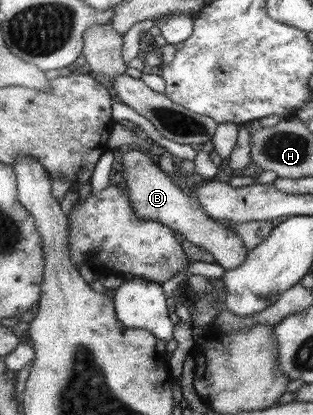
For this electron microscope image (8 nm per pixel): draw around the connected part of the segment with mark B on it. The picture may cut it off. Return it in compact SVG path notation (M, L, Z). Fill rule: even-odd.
M129 150L123 155L122 165L125 189L129 193L131 209L137 217L145 218L145 221L157 221L173 232L185 236L193 245L211 253L217 265L221 265L225 270L243 265L249 252L243 241L231 229L211 219L209 214L198 206L195 198L186 195L186 192L160 169L158 162L149 159L139 150Z

